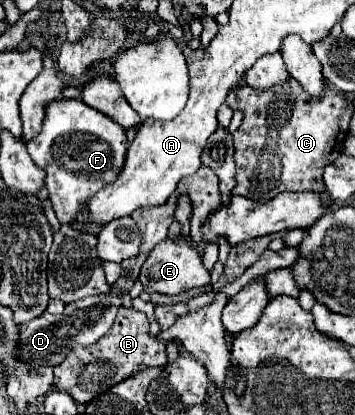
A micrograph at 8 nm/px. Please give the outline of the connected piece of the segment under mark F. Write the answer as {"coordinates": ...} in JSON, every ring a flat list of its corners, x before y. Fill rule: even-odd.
{"coordinates":[[52,100,46,106,42,130,32,142,26,142,28,154,36,166,46,172,46,188,60,224,72,224,76,218,88,218,86,202,104,186,112,184,124,168,128,140,126,130,110,116,90,108,82,100]]}

